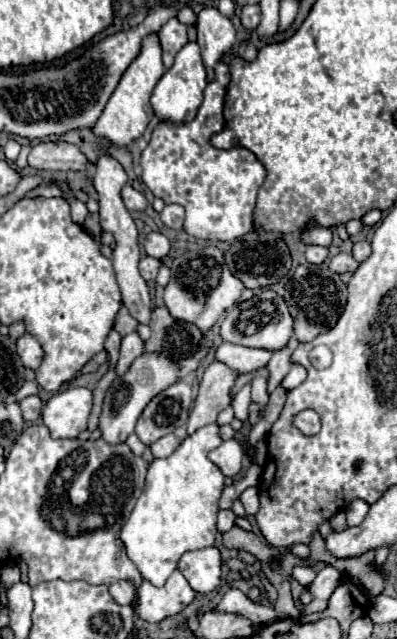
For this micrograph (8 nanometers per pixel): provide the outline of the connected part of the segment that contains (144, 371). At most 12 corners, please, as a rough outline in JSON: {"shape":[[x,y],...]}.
{"shape":[[142,354],[106,390],[100,432],[126,442],[146,404],[196,370],[184,360]]}

